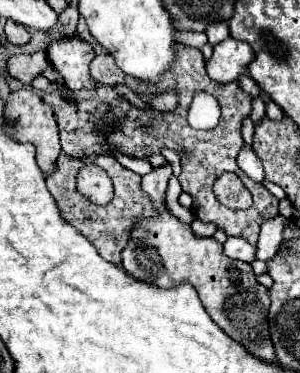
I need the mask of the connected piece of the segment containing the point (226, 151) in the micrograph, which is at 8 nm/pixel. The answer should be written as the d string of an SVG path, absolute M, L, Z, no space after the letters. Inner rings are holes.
M179 43L179 47L175 47L175 63L171 65L171 71L167 71L167 75L159 83L147 83L147 81L125 75L123 71L119 71L119 67L115 65L115 59L109 53L99 55L91 61L91 75L99 83L99 87L95 91L51 89L45 93L43 91L39 93L39 97L55 109L55 121L59 125L63 153L69 157L77 157L77 159L99 155L99 153L111 153L111 147L119 147L119 151L123 151L131 157L141 157L141 159L147 159L149 155L159 153L163 147L173 149L177 153L187 153L187 157L181 159L181 167L183 167L181 187L185 193L189 193L193 197L193 207L191 207L193 215L203 223L213 223L217 229L223 229L227 235L237 235L237 237L247 239L251 245L257 245L261 223L279 213L277 211L279 199L273 197L261 183L247 179L247 175L235 163L235 157L243 147L241 121L251 113L251 95L241 91L237 81L223 85L223 83L209 79L201 51L181 45L181 43ZM117 83L123 83L129 89L135 89L137 93L151 93L151 91L161 93L167 87L175 87L179 91L179 107L171 113L159 113L159 111L151 111L151 109L141 111L141 109L133 107L129 101L125 101L121 95L115 93L113 87ZM195 91L207 91L219 101L221 121L211 131L197 131L197 129L189 127L189 123L187 123L187 109L189 109L189 103L191 103ZM61 95L69 95L71 99L75 99L75 103L63 101ZM227 171L237 173L239 179L245 183L245 187L251 191L253 205L247 211L233 211L229 207L223 207L217 201L213 185L215 179L219 179L219 175L223 175Z

